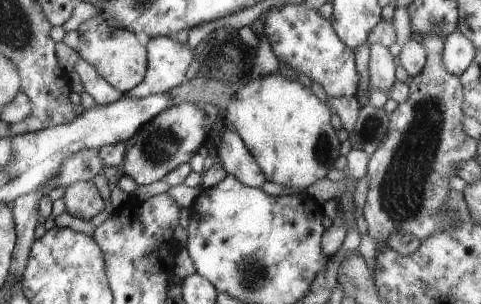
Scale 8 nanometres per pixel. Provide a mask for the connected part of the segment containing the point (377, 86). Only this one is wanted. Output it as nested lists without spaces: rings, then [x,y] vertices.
[[[369,45],[371,49],[369,60],[370,90],[388,93],[397,80],[394,74],[396,63],[394,56],[384,45]]]

